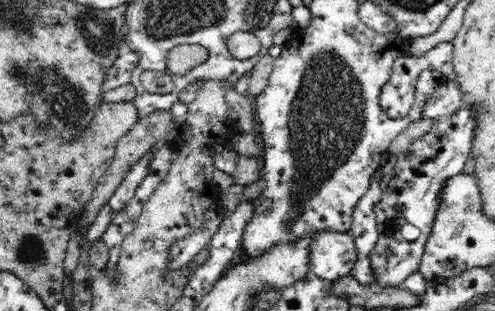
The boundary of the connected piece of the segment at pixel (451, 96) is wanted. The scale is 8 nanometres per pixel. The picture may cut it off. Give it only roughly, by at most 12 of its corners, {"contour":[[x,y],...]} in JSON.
{"contour":[[444,81],[423,107],[434,121],[464,107],[459,84]]}

